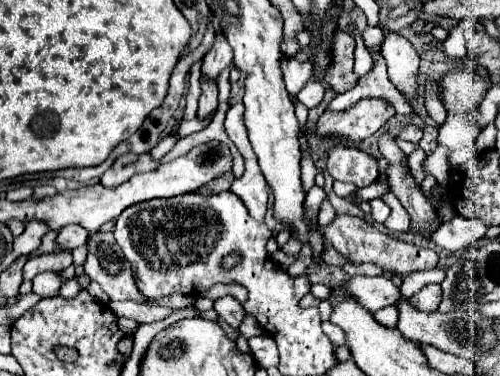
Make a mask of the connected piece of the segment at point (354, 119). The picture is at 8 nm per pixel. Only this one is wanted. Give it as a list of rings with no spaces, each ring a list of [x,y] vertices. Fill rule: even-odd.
[[[362,98],[356,106],[340,112],[324,112],[318,120],[318,134],[342,134],[352,140],[362,140],[378,132],[386,120],[396,114],[394,106],[384,98]]]

